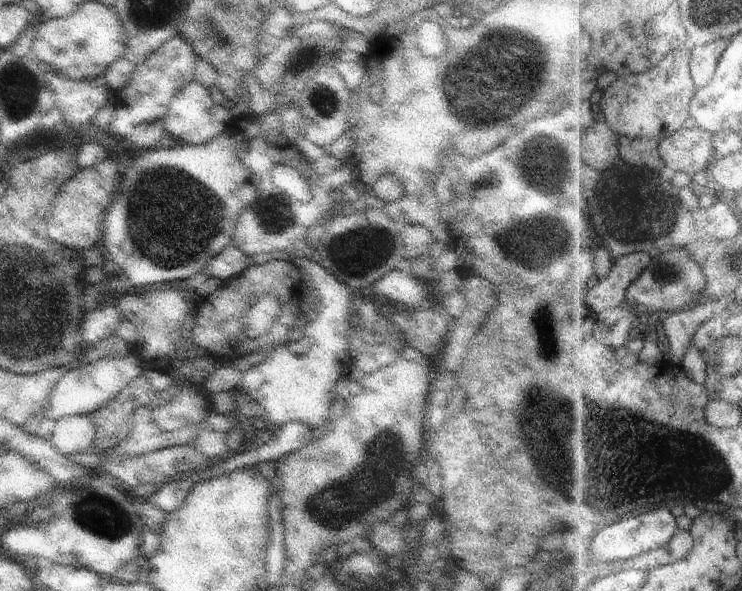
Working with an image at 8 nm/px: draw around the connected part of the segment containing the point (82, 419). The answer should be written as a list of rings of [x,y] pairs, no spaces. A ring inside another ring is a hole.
[[[67,415],[56,421],[49,442],[62,455],[86,453],[95,444],[97,431],[90,415]]]

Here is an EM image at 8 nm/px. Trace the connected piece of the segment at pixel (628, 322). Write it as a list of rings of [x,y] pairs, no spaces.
[[[625,304],[599,314],[598,323],[595,325],[595,338],[614,349],[620,349],[629,344],[643,324],[644,320],[634,322],[634,314]]]

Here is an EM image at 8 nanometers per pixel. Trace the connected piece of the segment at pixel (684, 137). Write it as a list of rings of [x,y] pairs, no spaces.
[[[690,123],[661,140],[660,153],[666,166],[676,171],[697,173],[711,168],[716,155],[713,131]]]

